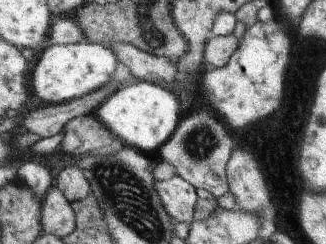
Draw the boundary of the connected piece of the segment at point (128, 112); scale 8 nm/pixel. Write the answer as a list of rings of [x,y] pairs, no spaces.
[[[139,81],[118,89],[93,113],[102,121],[102,125],[106,125],[106,129],[124,141],[124,145],[151,156],[177,132],[180,109],[180,99],[172,91],[151,82]]]

